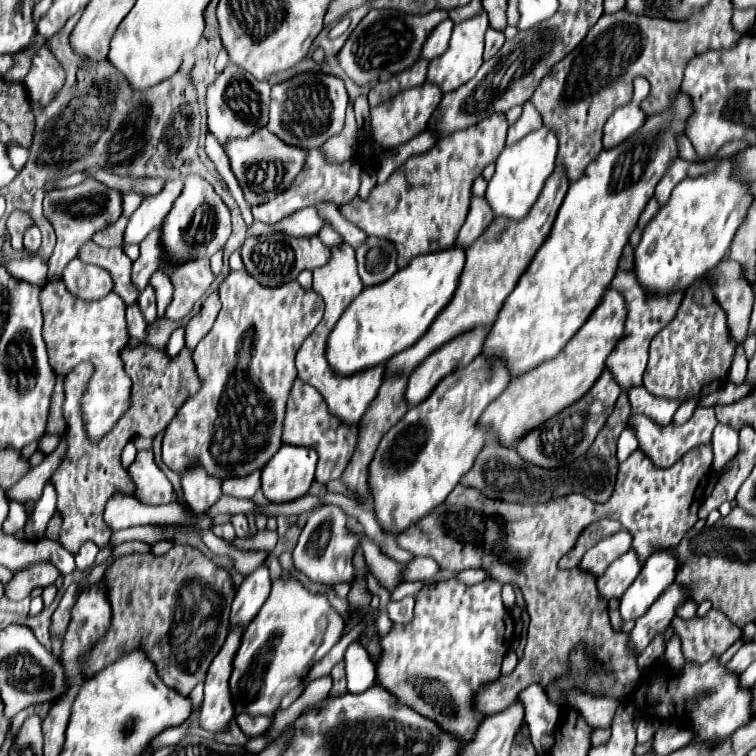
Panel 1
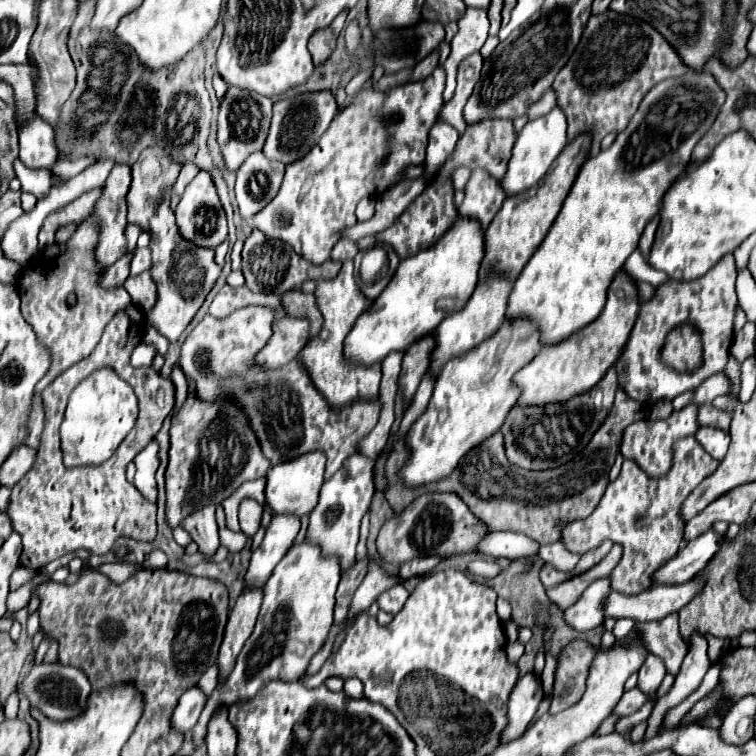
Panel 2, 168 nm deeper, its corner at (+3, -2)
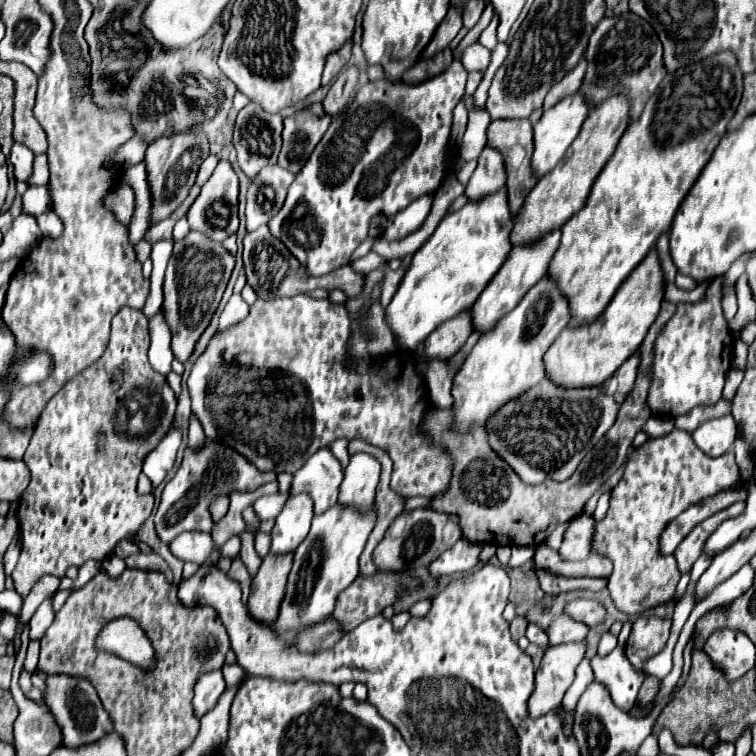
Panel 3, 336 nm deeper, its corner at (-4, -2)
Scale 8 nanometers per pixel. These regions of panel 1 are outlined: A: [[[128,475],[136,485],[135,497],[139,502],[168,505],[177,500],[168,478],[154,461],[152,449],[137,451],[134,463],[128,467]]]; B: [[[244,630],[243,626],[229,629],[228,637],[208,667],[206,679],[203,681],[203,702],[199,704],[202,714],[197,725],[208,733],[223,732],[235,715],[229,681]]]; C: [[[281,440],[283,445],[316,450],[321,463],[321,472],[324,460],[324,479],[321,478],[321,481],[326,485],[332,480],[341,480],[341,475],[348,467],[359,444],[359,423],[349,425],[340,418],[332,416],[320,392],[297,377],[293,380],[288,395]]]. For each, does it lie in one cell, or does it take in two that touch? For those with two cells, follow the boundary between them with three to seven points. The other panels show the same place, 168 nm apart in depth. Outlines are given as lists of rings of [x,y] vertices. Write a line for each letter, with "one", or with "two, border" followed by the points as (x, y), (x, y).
A: one
B: one
C: one

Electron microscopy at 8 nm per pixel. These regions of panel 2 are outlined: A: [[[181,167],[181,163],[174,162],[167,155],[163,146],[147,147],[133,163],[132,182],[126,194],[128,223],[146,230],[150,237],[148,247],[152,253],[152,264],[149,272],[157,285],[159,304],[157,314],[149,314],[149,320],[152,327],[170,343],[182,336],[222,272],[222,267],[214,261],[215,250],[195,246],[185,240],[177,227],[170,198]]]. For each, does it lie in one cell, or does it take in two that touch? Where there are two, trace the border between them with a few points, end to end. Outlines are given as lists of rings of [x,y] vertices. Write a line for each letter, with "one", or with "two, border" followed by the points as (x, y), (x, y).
A: one

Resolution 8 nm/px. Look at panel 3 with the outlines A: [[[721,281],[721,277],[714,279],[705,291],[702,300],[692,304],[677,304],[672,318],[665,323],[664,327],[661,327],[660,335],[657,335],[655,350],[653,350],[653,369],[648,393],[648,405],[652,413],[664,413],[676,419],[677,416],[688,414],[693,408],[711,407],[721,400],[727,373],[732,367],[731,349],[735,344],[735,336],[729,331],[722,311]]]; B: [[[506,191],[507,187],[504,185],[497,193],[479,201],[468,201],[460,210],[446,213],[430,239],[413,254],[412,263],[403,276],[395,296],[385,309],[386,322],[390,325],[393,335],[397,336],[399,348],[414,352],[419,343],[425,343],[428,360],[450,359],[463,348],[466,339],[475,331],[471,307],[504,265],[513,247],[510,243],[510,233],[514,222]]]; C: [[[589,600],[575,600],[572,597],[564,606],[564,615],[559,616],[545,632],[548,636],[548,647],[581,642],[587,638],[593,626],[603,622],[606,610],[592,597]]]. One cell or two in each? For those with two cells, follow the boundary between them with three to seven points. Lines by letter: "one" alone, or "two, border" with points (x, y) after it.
A: one
B: two, border (470, 309), (466, 308), (456, 316), (443, 321), (427, 336), (425, 342)
C: two, border (564, 615), (568, 615), (573, 620), (581, 621), (591, 628)

